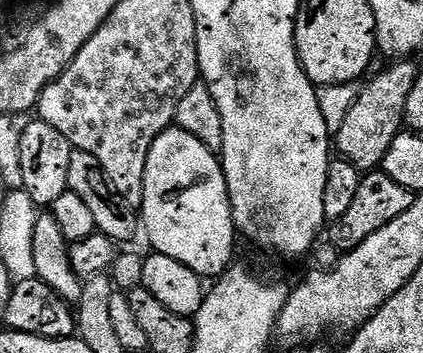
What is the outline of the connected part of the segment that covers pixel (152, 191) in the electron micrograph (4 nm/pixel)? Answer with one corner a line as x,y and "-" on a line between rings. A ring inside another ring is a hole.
172,125
161,133
161,137
157,137
157,141
153,141
153,149
149,149
143,184
145,193
141,211
145,216
145,235
147,231
150,250
156,255
173,257
173,261
181,261
181,265
189,265
189,269
201,277
223,275
233,263
231,258
235,255
237,232
220,156
205,149
193,133
185,133
180,127

